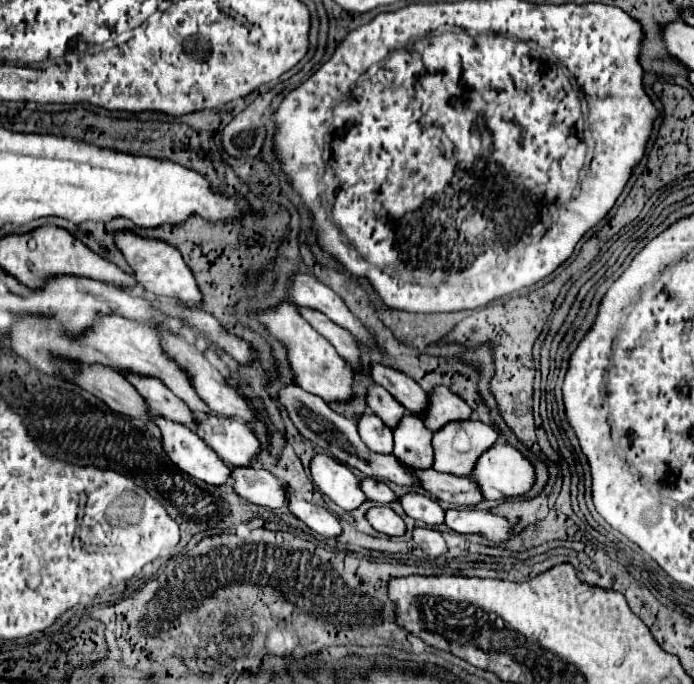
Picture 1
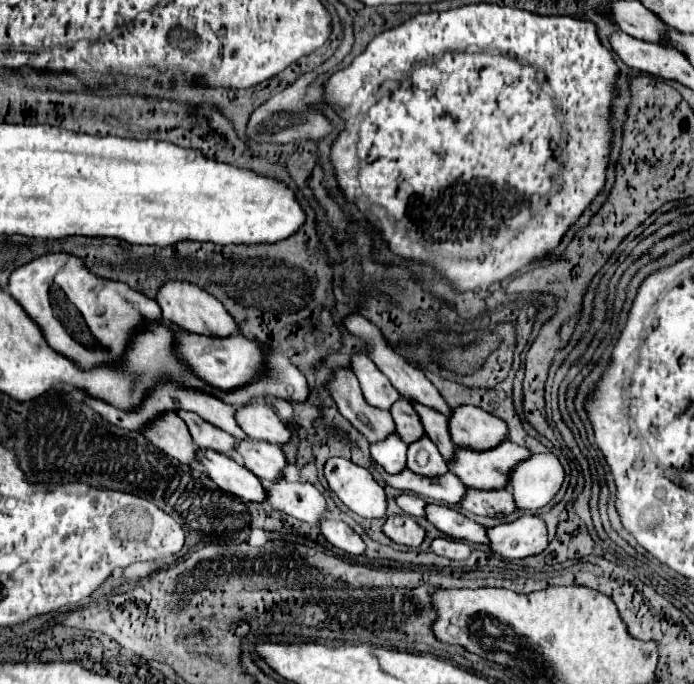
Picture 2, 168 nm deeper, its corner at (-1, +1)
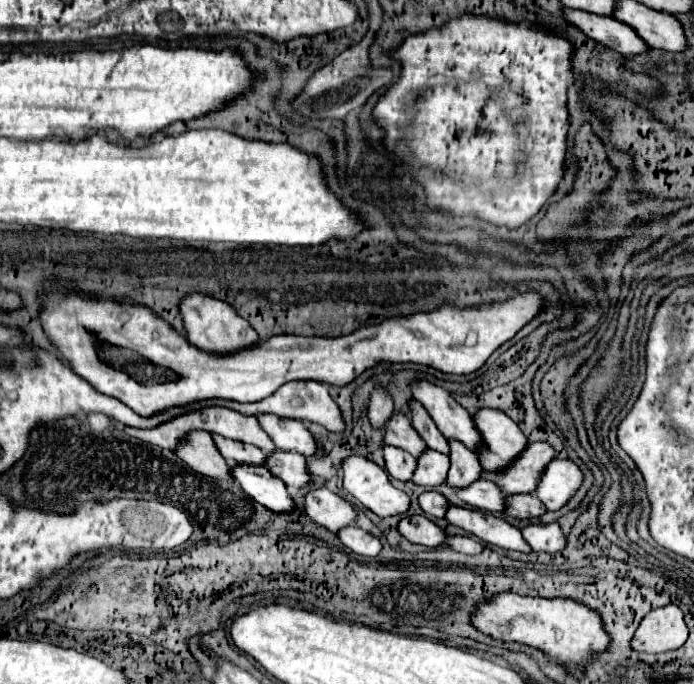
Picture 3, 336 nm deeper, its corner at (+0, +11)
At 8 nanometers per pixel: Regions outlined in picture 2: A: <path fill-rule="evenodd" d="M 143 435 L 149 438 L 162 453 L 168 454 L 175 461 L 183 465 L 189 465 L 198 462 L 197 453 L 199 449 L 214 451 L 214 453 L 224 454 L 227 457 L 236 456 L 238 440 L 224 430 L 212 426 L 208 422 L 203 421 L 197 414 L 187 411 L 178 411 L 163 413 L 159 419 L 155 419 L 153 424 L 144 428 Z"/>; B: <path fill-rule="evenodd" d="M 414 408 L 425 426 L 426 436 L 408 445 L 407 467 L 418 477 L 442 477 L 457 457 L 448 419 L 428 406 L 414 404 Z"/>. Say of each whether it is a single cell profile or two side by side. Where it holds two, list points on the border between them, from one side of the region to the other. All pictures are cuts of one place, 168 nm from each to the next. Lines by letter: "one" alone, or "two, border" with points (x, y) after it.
A: two, border (177, 413), (187, 426), (192, 441), (199, 448)
B: two, border (426, 435), (437, 450), (448, 465)

